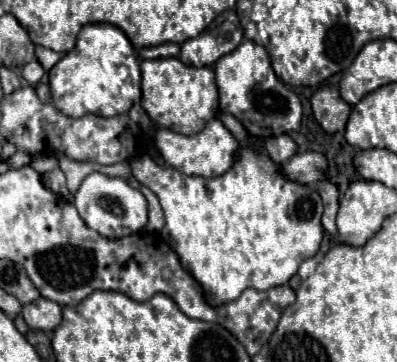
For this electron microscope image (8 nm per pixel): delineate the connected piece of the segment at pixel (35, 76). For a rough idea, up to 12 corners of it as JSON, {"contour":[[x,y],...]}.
{"contour":[[38,61],[22,67],[22,77],[36,85],[44,69]]}

